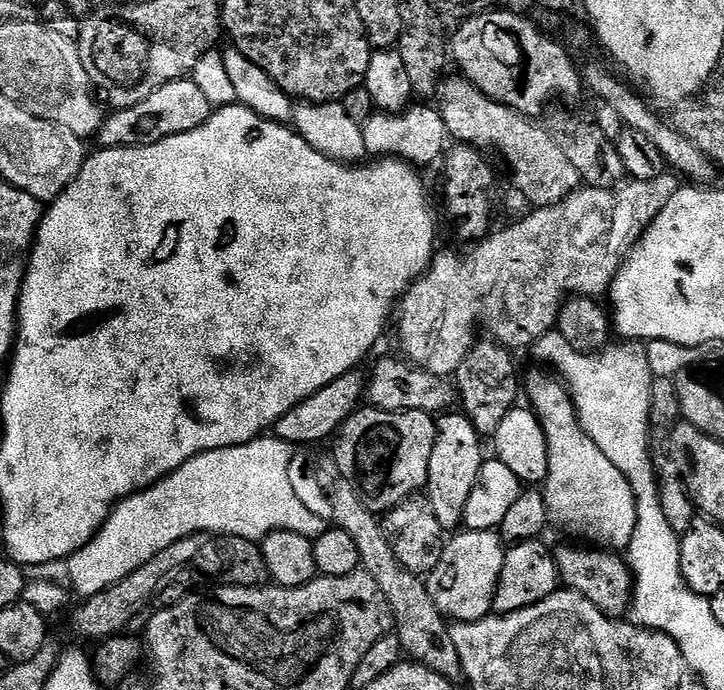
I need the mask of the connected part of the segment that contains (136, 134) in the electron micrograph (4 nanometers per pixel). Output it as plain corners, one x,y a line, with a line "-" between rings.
191,78
166,82
162,90
154,90
150,98
142,98
129,108
113,111
112,117
100,125
98,142
100,148
141,148
162,142
171,136
198,130
212,117
214,107

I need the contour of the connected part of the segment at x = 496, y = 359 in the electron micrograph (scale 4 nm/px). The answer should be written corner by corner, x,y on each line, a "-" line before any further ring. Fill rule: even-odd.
491,338
477,339
454,373
454,387
458,393
463,415
468,417
476,433
482,438
492,438
502,423
502,418
517,407
522,396
522,376
516,373
516,364
512,361
513,353
503,344

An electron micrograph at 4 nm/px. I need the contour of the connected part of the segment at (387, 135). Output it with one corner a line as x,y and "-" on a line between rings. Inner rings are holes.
416,102
403,112
374,111
369,120
360,126
369,157
403,160
405,164
420,170
424,170
427,164
434,163
436,159
437,163
445,155
450,137
439,107
432,105
431,108
428,104
431,103

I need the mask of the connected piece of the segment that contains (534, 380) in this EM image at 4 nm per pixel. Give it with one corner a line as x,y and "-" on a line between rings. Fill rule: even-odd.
532,372
526,376
526,400
528,396
527,403
548,439
549,472
543,494
549,521
557,524
566,535
581,536
584,539
581,541
597,549
626,550
636,529
634,490
622,470
594,446
590,434
580,425
564,381
559,375
548,372

